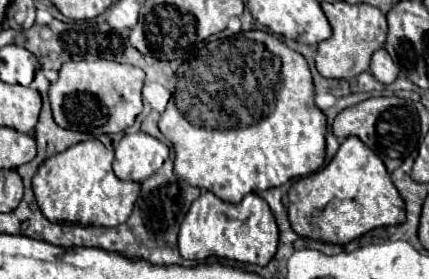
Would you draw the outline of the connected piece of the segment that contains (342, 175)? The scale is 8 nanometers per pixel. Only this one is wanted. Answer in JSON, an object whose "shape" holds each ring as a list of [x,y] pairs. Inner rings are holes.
{"shape":[[[357,136],[345,138],[343,144],[339,146],[337,154],[325,168],[293,182],[293,186],[289,190],[287,212],[289,212],[289,222],[291,222],[291,228],[295,234],[299,234],[303,238],[311,238],[311,240],[329,242],[329,244],[349,244],[351,240],[363,236],[365,232],[369,232],[373,228],[405,222],[405,202],[399,196],[397,188],[393,186],[383,160],[371,148],[367,148],[361,140],[357,140]]]}

